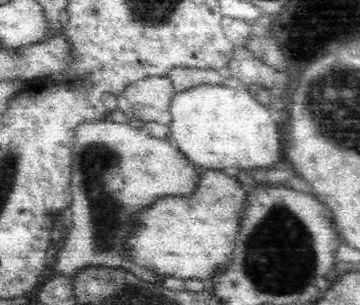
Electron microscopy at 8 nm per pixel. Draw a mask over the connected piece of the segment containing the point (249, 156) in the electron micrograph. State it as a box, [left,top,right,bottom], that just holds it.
[171,86,286,174]

